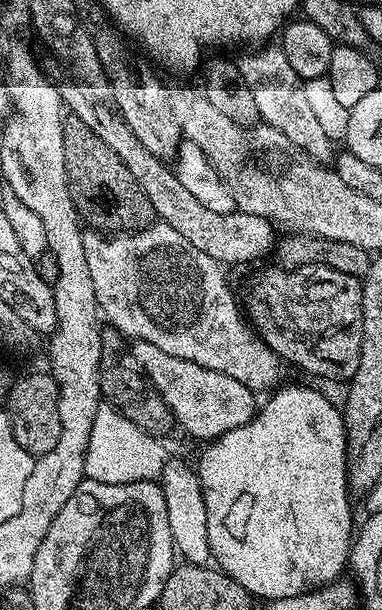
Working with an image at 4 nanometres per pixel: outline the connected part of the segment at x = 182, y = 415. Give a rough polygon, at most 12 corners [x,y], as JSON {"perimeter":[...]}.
{"perimeter":[[141,340],[135,367],[173,421],[211,442],[258,411],[230,374]]}

